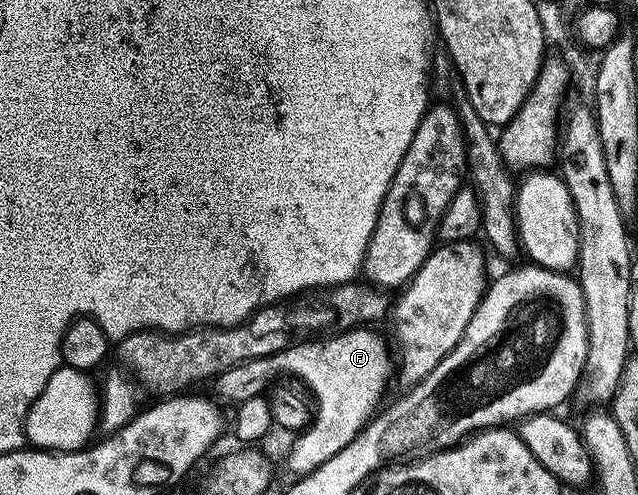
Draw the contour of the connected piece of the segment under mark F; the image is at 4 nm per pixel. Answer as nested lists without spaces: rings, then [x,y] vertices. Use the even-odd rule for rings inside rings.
[[[359,326],[339,331],[339,336],[331,340],[310,338],[305,342],[294,342],[289,348],[281,348],[271,356],[261,356],[232,366],[213,381],[212,386],[218,391],[217,399],[234,400],[233,403],[239,406],[246,399],[261,393],[262,384],[273,385],[278,380],[277,376],[285,372],[303,380],[318,403],[318,412],[316,408],[310,424],[293,437],[294,445],[286,456],[286,464],[295,472],[295,477],[304,477],[328,462],[332,454],[340,454],[348,442],[362,433],[383,403],[386,383],[392,380],[392,356],[386,353],[385,342],[369,330],[369,327]]]

